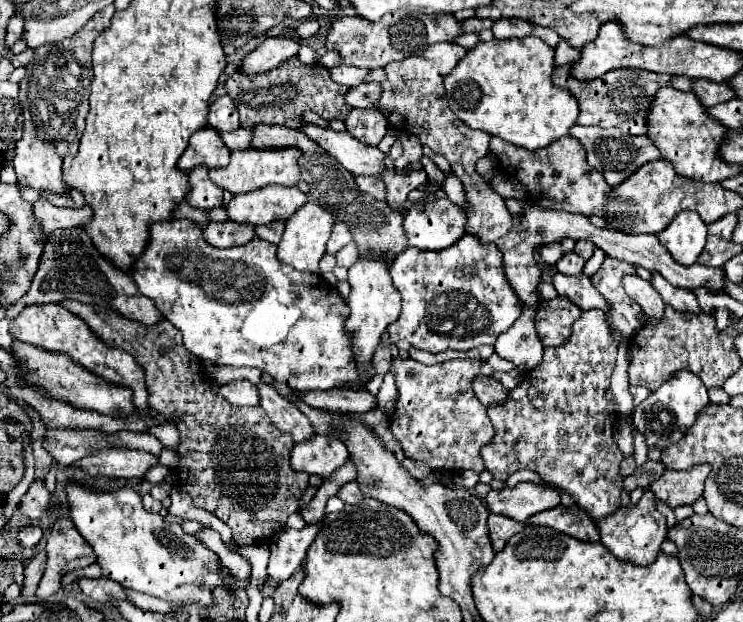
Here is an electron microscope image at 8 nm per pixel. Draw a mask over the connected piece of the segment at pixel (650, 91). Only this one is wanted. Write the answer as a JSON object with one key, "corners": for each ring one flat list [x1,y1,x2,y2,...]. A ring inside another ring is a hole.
{"corners":[[570,64,556,66,552,74,552,82,556,86,568,88,580,106,578,124,582,126,602,126,602,128,620,128,624,134,648,134,648,110,656,98,656,92,664,86,670,86,668,74,656,74,648,70,610,70,608,74,594,78,592,82,580,82,568,74]]}

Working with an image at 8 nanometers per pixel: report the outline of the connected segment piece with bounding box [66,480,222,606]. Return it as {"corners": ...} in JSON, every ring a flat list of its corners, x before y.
{"corners":[[68,480,66,496,70,518,76,530,92,546,104,578,116,580,132,590,152,594,174,606,188,602,196,602,200,606,212,604,210,590,222,584,218,578,218,556,194,536,182,532,180,524,170,524,160,514,144,510,140,494,132,488,126,486,114,492,102,492]]}

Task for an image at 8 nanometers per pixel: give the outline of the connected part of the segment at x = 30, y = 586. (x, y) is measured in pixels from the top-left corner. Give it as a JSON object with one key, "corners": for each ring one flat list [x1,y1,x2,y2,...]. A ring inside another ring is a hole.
{"corners":[[40,550,40,552,32,558,32,562,26,566,26,570,24,570,24,586,22,586,22,596,26,598,26,602,30,602,30,600,32,600,34,592,36,592,36,588,38,588,38,582,40,582,42,574,44,574,46,560,48,560,46,550]]}

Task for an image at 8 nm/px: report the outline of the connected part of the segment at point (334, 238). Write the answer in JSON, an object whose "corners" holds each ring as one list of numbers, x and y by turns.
{"corners":[[336,222,334,228,332,228,332,234,328,238,328,248,326,252,328,254,336,254,342,246,346,246,348,242,352,242,352,234,348,230,348,226,344,222]]}

